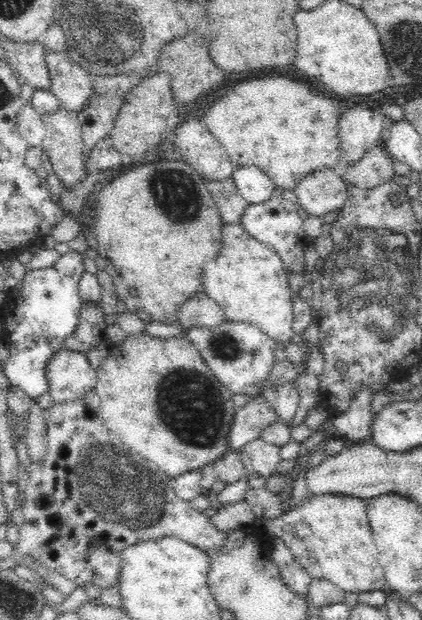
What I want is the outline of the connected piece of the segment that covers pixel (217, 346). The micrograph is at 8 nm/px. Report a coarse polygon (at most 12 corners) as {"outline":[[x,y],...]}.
{"outline":[[225,319],[191,327],[212,374],[232,394],[261,394],[277,341]]}

